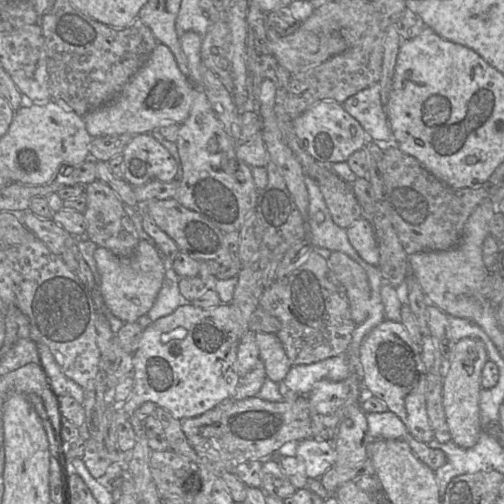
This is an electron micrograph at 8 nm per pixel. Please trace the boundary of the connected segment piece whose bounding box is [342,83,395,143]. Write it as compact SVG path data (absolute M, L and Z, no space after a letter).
M378 83L349 97L342 106L373 140L395 143L386 110L381 102Z

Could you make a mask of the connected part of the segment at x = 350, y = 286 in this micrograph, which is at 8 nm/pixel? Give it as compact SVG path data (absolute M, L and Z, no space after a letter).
M332 251L327 261L346 289L353 322L356 325L362 324L367 320L371 310L371 289L366 271L340 251Z

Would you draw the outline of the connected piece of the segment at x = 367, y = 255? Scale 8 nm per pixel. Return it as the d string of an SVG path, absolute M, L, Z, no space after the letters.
M361 217L355 220L346 231L349 242L358 254L369 264L378 266L379 250L372 225Z

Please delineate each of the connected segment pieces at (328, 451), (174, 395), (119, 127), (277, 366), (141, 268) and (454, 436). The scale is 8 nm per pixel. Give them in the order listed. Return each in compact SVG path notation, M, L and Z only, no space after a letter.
M308 438L296 445L295 457L303 461L310 479L320 478L336 461L336 452L330 441Z
M192 303L178 307L173 313L161 317L143 330L138 348L133 357L133 388L123 402L114 402L110 418L124 424L145 402L153 402L169 411L175 418L197 417L230 399L240 380L237 351L242 336L249 329L249 318L240 306L221 304L210 309L201 309Z
M158 43L145 64L111 102L84 114L83 121L92 137L120 134L148 134L164 124L181 124L189 116L197 87L179 69L171 50Z
M256 333L255 336L266 377L275 383L283 382L292 364L281 341L276 334Z
M140 239L129 258L121 258L103 247L94 252L100 278L100 291L109 311L124 323L135 323L153 306L162 287L164 264L158 252L147 241Z
M464 338L457 341L448 358L449 369L443 382L443 407L451 441L461 448L471 448L479 440L481 372L487 361L489 359L485 345L477 338Z

